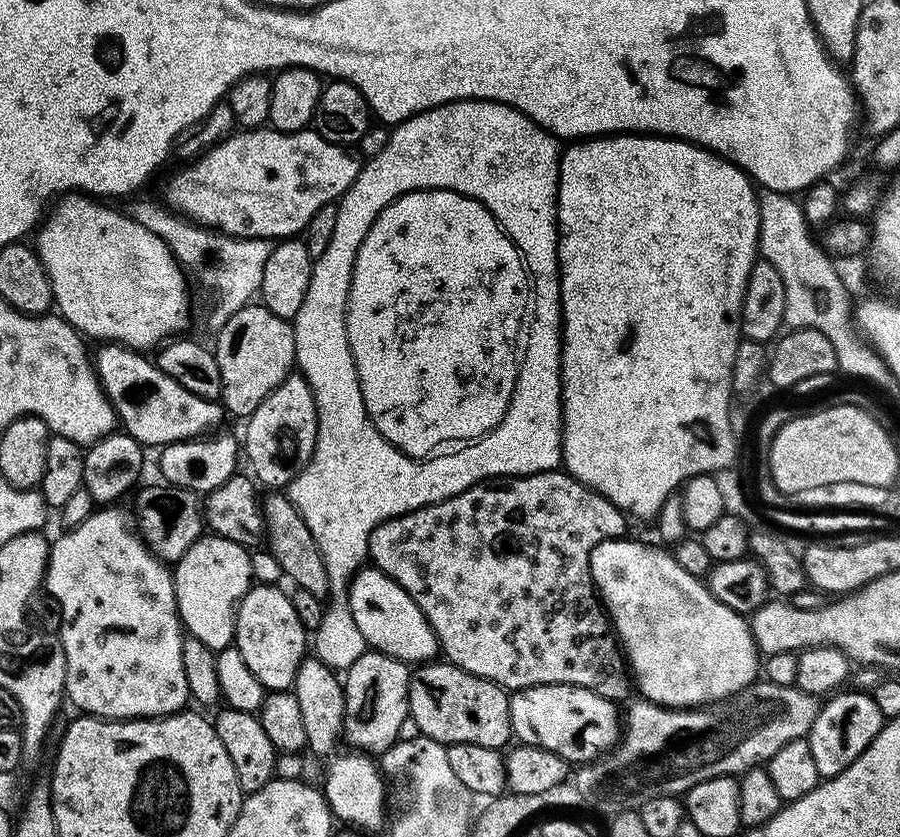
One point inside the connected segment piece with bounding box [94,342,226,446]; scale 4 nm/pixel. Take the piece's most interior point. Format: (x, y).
(151, 407)

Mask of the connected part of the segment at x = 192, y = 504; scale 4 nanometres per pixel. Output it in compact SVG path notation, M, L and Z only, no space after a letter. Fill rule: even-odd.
M168 486L163 489L165 492L142 488L135 493L137 496L134 520L140 535L144 537L144 543L160 560L165 562L180 560L182 554L186 554L186 550L190 550L190 546L194 546L194 542L205 535L206 525L201 497L185 488Z

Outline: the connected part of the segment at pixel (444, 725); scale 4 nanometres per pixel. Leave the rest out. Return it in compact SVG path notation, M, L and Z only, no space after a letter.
M425 662L408 677L408 714L411 723L416 723L415 731L419 735L432 738L440 744L470 742L474 746L507 749L513 739L509 699L509 693L494 682L486 678L478 678L447 662Z

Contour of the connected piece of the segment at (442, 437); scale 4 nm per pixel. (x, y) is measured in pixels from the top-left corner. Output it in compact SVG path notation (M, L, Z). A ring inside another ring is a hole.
M455 100L449 104L440 104L436 108L426 110L417 116L411 116L409 120L403 120L401 124L395 125L388 133L386 146L382 146L382 150L378 150L378 154L369 156L363 161L358 178L344 191L343 196L340 197L336 204L337 222L334 225L333 237L330 238L325 252L321 256L315 257L312 266L310 286L306 290L306 298L302 298L302 310L298 310L294 321L294 327L296 329L295 367L298 369L299 375L303 376L306 383L310 386L312 397L316 403L316 445L314 446L308 465L288 483L286 495L288 501L298 510L298 514L302 514L306 526L310 526L310 534L314 534L314 542L318 542L318 550L322 550L322 562L326 562L328 587L331 589L330 603L324 609L322 622L314 629L314 654L324 665L335 670L337 673L347 673L348 668L354 666L354 662L358 662L358 658L362 658L364 652L369 651L368 644L362 638L362 630L358 630L358 626L354 626L352 611L348 609L347 587L352 577L361 568L365 567L366 557L368 555L368 539L377 526L387 520L398 518L407 512L413 512L419 508L425 508L431 504L442 502L454 494L462 494L462 490L466 490L470 486L481 482L487 482L493 478L529 476L530 474L538 474L539 472L554 472L561 467L562 457L560 447L562 446L562 434L564 433L564 399L562 398L562 386L560 385L560 329L562 327L562 317L560 314L560 260L556 256L556 245L558 243L556 203L558 202L561 151L562 148L558 143L557 137L550 135L545 128L535 124L530 117L522 114L517 108L511 108L510 106L499 104L493 100ZM520 326L524 330L528 329L528 341L524 344L524 357L521 358L520 369L516 372L516 335L520 332ZM415 456L444 456L444 460L432 460L432 464L420 464L416 461Z

